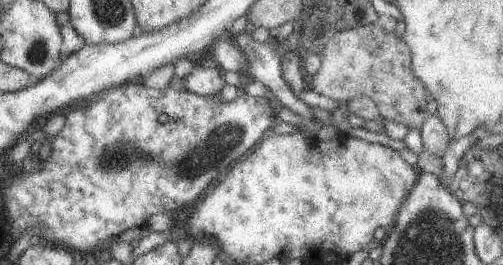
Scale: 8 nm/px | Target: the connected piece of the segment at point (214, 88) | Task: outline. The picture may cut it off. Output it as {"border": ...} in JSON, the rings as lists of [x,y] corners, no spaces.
{"border":[[[193,64],[191,72],[181,80],[181,90],[189,90],[191,94],[197,96],[215,96],[225,88],[223,82],[223,72],[219,72],[219,68],[211,66],[205,68],[199,64]]]}

